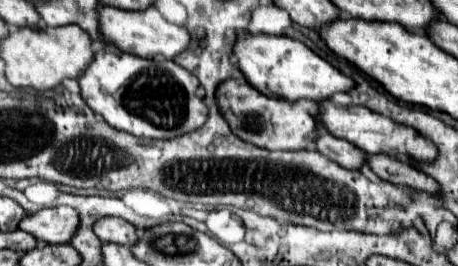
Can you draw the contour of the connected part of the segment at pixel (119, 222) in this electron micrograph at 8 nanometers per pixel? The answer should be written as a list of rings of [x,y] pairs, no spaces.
[[[119,217],[97,219],[93,223],[93,231],[103,243],[119,243],[119,245],[131,247],[137,241],[135,227],[131,223],[127,223],[125,219],[119,219]]]

